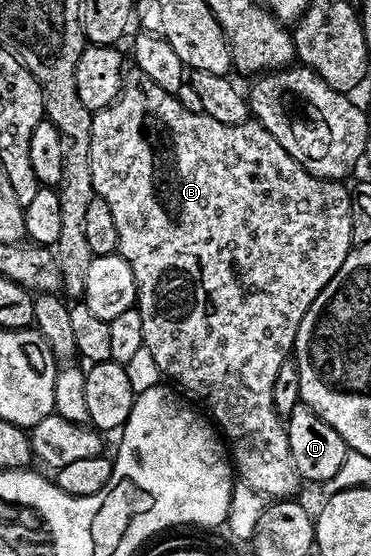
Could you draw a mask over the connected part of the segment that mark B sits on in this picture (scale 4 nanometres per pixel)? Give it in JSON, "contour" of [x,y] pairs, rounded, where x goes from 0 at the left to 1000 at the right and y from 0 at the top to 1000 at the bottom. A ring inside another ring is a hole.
{"contour":[[[367,121],[332,137],[318,180],[253,203],[243,299],[253,345],[280,358],[280,365],[291,365],[313,401],[318,455],[350,475],[367,502],[367,554],[388,581],[388,626],[404,633],[410,646],[420,646],[429,673],[439,680],[461,678],[447,682],[482,701],[504,700],[528,719],[547,721],[566,734],[563,748],[615,802],[639,863],[717,897],[771,897],[801,888],[792,885],[809,874],[809,860],[782,824],[763,752],[739,736],[733,696],[744,696],[744,673],[755,669],[755,660],[784,640],[809,574],[819,574],[830,552],[841,552],[841,538],[863,531],[884,502],[916,487],[949,446],[943,340],[922,335],[925,327],[911,322],[844,318],[819,299],[798,293],[798,286],[787,286],[787,279],[776,279],[776,272],[765,272],[765,264],[755,264],[749,252],[709,228],[704,218],[666,214],[644,225],[617,225],[571,214],[550,201],[507,200],[472,169],[442,164],[442,156],[420,156],[420,149],[410,149],[410,142]]]}

